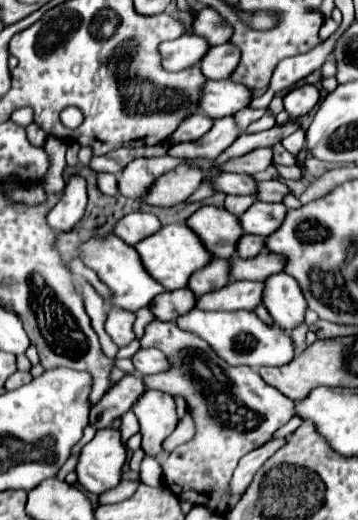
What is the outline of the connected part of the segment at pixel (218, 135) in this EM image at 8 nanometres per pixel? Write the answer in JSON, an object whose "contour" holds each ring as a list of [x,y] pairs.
{"contour":[[[234,117],[216,119],[212,131],[204,135],[204,139],[192,143],[178,143],[168,149],[168,155],[180,159],[210,159],[214,161],[224,149],[228,149],[238,137],[242,129],[236,125]]]}

